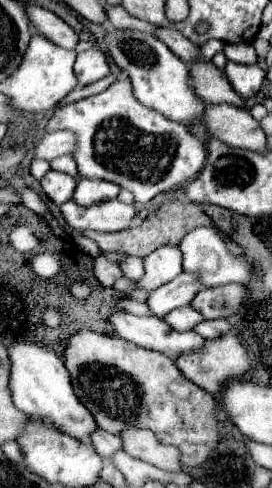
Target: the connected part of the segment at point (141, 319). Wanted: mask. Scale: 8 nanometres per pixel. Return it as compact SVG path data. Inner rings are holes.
M116 312L108 316L114 334L140 348L156 350L168 358L176 358L188 350L198 350L204 344L196 332L178 332L156 316L134 316L128 312Z

